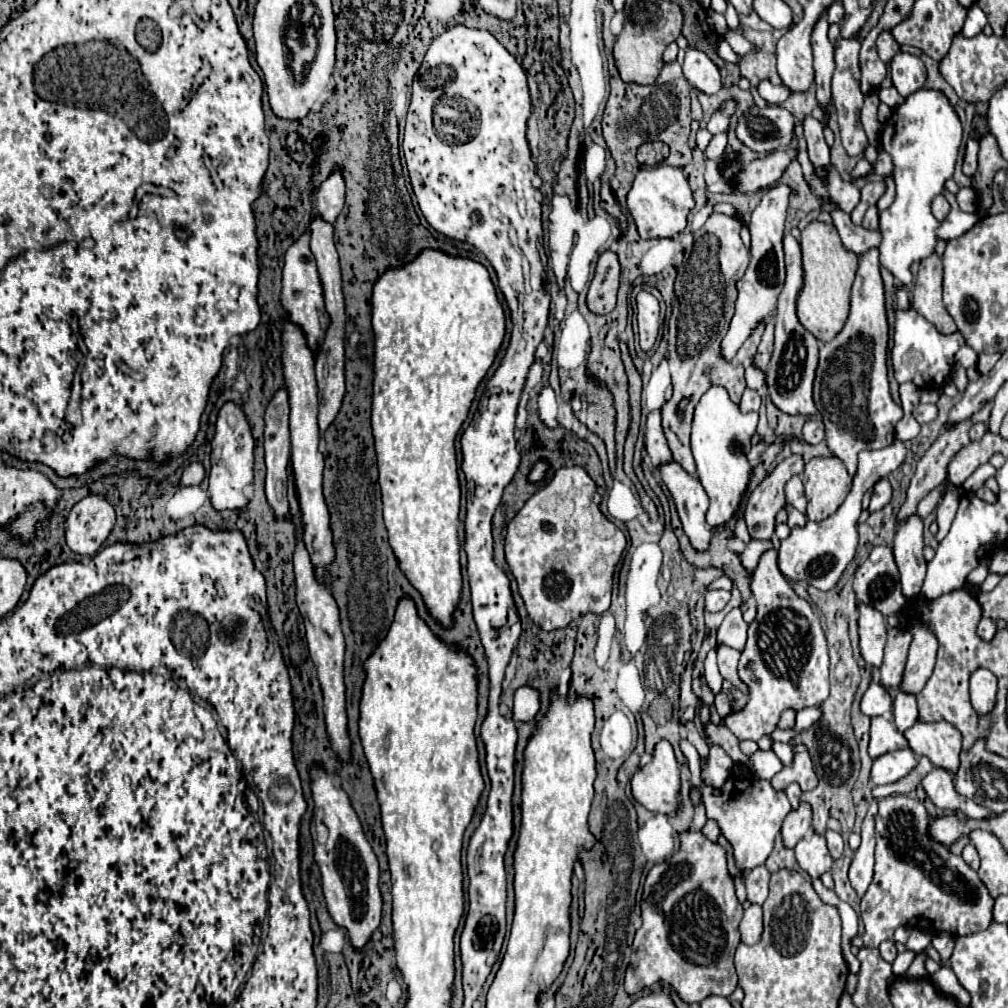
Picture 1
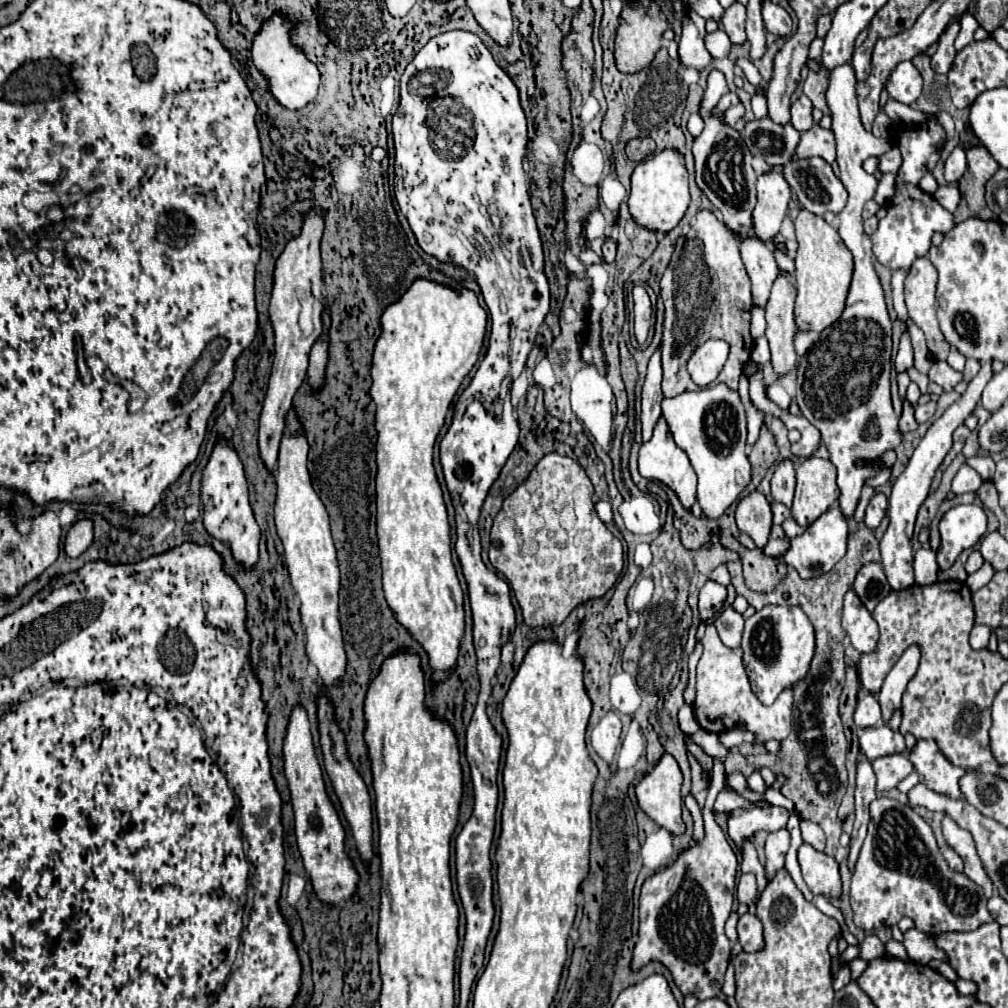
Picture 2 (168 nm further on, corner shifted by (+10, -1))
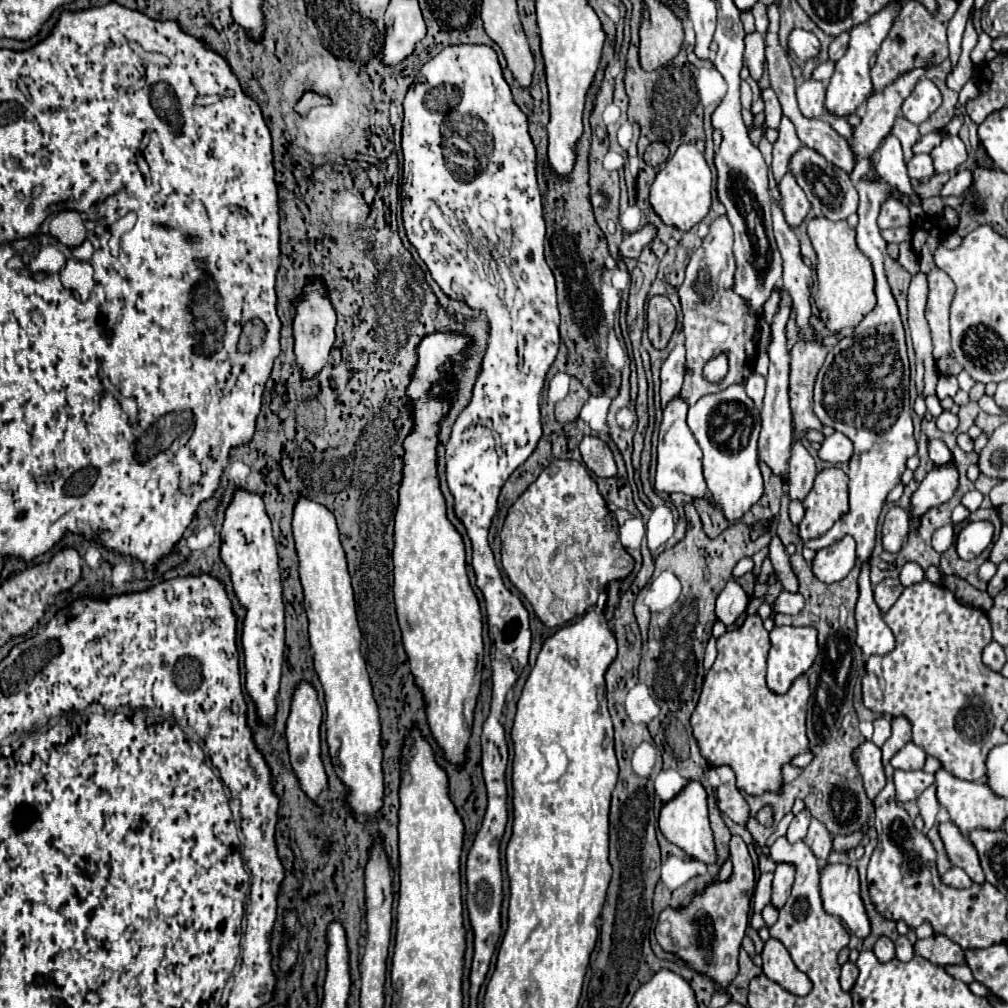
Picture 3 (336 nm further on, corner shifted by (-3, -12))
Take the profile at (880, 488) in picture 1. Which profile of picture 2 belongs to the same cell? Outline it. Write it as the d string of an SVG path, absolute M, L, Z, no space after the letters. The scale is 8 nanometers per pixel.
M875 493L867 505L867 511L865 511L865 525L869 529L879 527L885 513L887 513L887 497L883 493Z

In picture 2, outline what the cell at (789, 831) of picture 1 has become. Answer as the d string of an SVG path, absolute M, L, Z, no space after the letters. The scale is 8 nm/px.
M781 829L777 833L769 833L767 843L765 843L765 855L767 855L765 873L767 873L767 879L773 879L775 873L783 867L785 855L789 851L789 839L791 837L789 837L787 829Z

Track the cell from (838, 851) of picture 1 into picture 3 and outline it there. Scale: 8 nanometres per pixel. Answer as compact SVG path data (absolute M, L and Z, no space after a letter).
M812 818L810 828L808 828L806 842L808 842L808 846L812 848L812 852L814 852L814 856L816 856L818 860L826 860L826 858L828 858L828 854L830 854L830 850L832 850L832 838L830 838L826 826L824 826L820 820Z

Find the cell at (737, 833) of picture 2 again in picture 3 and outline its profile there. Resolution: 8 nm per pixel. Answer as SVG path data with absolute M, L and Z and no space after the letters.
M802 810L798 816L794 816L794 820L790 822L788 826L788 832L786 832L786 838L788 842L798 842L806 836L806 830L808 830L808 824L810 824L810 812L808 810Z

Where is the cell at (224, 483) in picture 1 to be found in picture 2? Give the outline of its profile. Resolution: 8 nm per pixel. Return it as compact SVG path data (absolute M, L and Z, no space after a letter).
M217 443L201 479L201 501L205 515L205 529L211 537L229 545L233 559L245 569L251 569L259 559L261 531L249 505L249 489L243 473L243 465L235 453L223 443Z

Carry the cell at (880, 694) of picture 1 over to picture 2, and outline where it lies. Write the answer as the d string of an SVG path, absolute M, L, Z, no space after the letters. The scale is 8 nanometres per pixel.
M867 693L857 703L857 709L855 709L855 725L861 727L861 729L867 729L867 727L875 727L879 723L881 723L881 707L879 707L875 695Z

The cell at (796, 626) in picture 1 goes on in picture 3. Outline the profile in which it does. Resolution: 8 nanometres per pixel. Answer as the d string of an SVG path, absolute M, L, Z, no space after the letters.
M774 626L770 632L766 682L774 694L786 694L794 680L806 674L818 656L818 632L814 626Z

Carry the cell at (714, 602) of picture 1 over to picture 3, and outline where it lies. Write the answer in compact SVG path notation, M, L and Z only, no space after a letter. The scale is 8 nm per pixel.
M730 580L716 600L716 618L722 624L732 626L736 622L736 618L746 610L746 606L748 606L746 592L742 590L742 586L738 582Z

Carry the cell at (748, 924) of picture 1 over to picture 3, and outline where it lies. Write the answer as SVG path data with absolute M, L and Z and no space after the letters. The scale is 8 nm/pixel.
M768 938L760 956L764 962L762 970L770 980L778 982L782 988L786 988L788 992L798 994L798 996L804 996L810 992L808 976L794 966L790 954L786 952L786 948L780 940Z

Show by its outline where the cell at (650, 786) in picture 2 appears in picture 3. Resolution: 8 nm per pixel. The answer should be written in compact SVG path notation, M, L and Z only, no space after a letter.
M690 780L670 802L666 802L660 810L660 818L658 818L658 826L660 832L676 846L680 846L688 856L698 858L700 862L714 862L716 860L716 852L714 852L714 838L712 838L712 830L708 824L708 806L706 806L706 792L702 788L700 782Z

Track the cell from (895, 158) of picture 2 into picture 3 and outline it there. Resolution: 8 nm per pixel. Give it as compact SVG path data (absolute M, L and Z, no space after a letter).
M918 154L918 156L914 156L906 166L908 166L908 176L914 178L914 180L934 174L934 166L932 166L932 160L930 160L928 154Z

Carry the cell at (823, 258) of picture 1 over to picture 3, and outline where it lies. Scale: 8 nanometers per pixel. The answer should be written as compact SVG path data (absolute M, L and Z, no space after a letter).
M816 216L808 222L808 236L818 256L818 264L816 264L818 292L814 296L814 304L826 328L834 334L840 334L846 328L858 326L862 318L876 304L872 264L858 250L854 240L854 230L844 220L832 222L832 220L826 220L824 216Z

